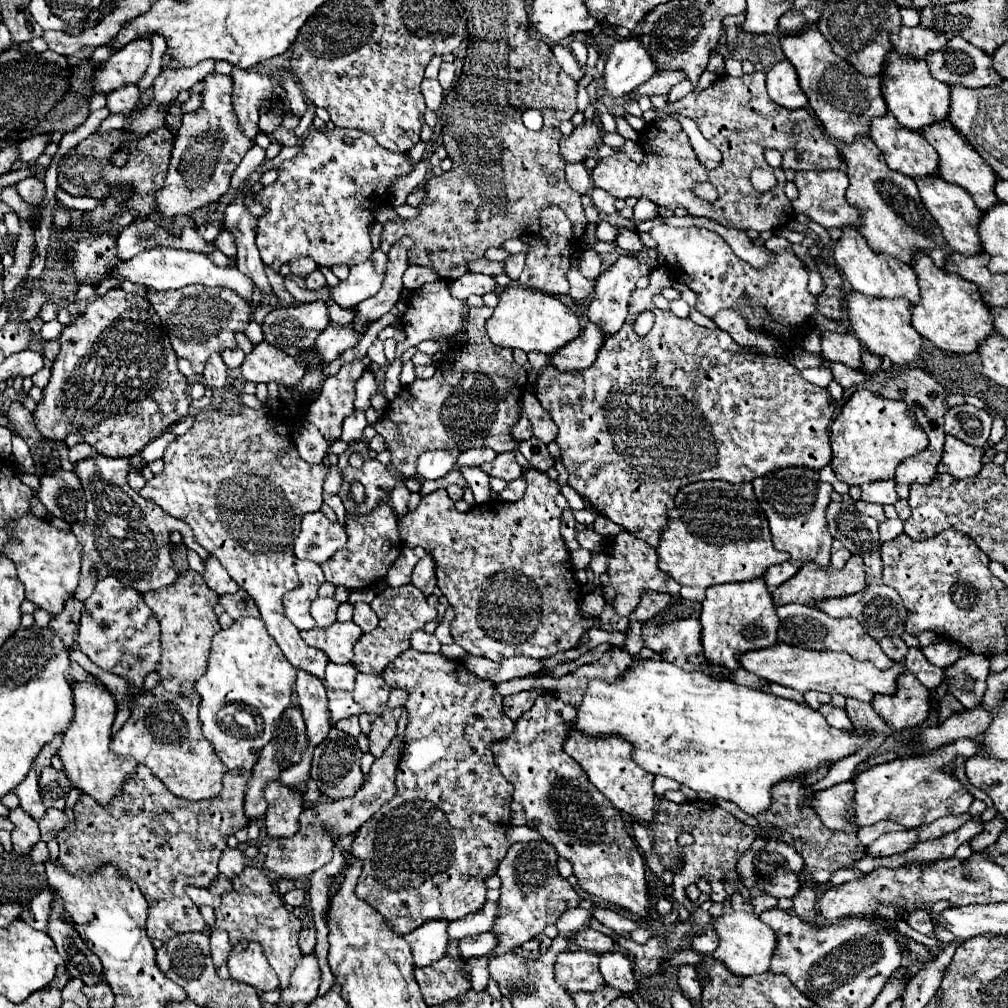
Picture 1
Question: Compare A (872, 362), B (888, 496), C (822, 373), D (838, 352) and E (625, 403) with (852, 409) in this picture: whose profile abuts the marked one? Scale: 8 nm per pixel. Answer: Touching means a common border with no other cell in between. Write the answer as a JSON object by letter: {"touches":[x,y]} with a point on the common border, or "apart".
{"A":"apart","B":{"touches":[877,481]},"C":"apart","D":"apart","E":{"touches":[830,442]}}

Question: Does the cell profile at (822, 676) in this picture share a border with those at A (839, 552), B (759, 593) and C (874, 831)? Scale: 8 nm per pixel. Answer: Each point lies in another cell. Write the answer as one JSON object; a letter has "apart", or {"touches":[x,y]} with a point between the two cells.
{"A":"apart","B":{"touches":[751,650]},"C":"apart"}

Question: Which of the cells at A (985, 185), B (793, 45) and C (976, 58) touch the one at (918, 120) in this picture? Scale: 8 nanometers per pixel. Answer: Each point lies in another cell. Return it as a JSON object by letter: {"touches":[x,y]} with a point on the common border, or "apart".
{"A":{"touches":[933,123]},"B":{"touches":[882,94]},"C":{"touches":[935,77]}}

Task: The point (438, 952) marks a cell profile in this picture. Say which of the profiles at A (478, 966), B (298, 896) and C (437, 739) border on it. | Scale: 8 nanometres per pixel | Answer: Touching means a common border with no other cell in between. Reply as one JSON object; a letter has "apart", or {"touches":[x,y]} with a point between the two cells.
{"A":"apart","B":"apart","C":{"touches":[425,923]}}

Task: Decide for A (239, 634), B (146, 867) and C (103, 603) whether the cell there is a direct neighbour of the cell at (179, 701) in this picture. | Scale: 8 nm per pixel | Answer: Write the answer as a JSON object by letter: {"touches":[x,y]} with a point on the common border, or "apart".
{"A":{"touches":[199,705]},"B":{"touches":[203,799]},"C":{"touches":[158,628]}}

